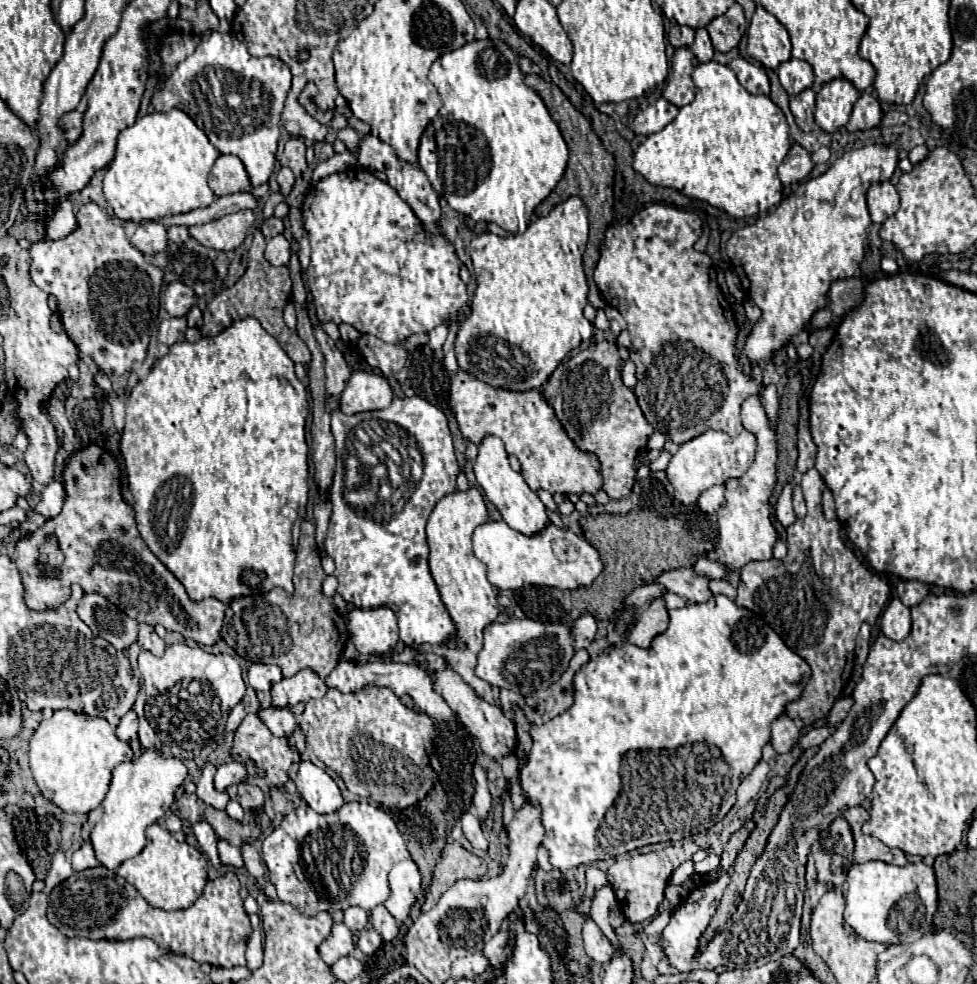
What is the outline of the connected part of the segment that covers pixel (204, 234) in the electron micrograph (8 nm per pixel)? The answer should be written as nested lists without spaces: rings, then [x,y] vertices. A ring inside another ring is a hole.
[[[240,210],[226,214],[218,220],[212,220],[208,224],[190,226],[190,236],[196,238],[206,248],[234,250],[244,242],[252,224],[254,224],[254,212]]]

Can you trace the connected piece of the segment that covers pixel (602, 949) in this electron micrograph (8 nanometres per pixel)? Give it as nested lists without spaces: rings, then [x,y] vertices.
[[[584,916],[584,924],[582,924],[582,938],[584,938],[584,948],[586,954],[604,964],[610,962],[614,956],[614,946],[610,944],[610,940],[602,934],[602,930],[596,926],[596,922],[590,916]]]

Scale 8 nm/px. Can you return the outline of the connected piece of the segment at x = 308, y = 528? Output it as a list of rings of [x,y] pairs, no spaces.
[[[304,520],[296,550],[294,592],[286,594],[282,588],[272,588],[260,596],[242,596],[228,604],[228,612],[232,612],[230,624],[238,632],[236,652],[250,662],[278,664],[286,678],[302,668],[312,668],[318,676],[326,678],[340,660],[348,632],[344,620],[334,612],[332,600],[322,592],[324,578],[326,574],[320,566],[314,540],[314,524]]]

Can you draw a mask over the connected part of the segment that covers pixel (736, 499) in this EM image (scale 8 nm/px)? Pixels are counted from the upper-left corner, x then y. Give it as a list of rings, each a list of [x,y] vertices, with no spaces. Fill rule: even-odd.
[[[754,394],[742,402],[742,426],[756,436],[756,458],[748,472],[742,478],[726,480],[726,494],[724,506],[718,508],[718,526],[720,526],[720,540],[718,550],[706,552],[708,560],[716,560],[726,566],[726,574],[742,568],[752,560],[770,560],[772,548],[778,540],[776,530],[770,522],[770,496],[776,484],[776,432],[770,426],[768,414],[764,412],[762,396]]]

